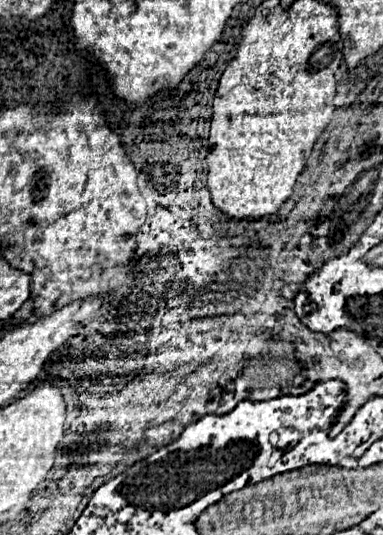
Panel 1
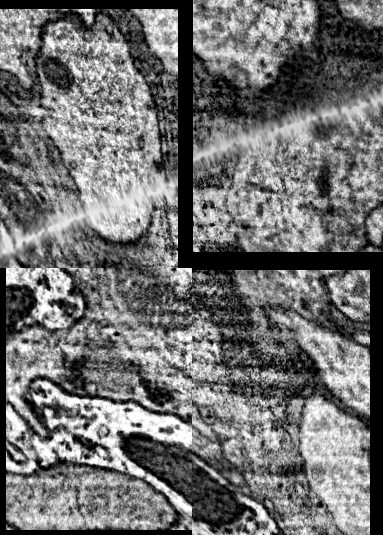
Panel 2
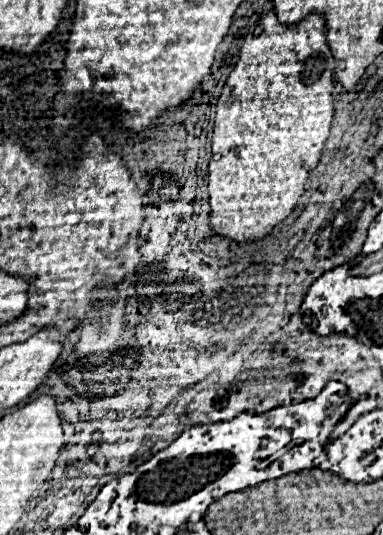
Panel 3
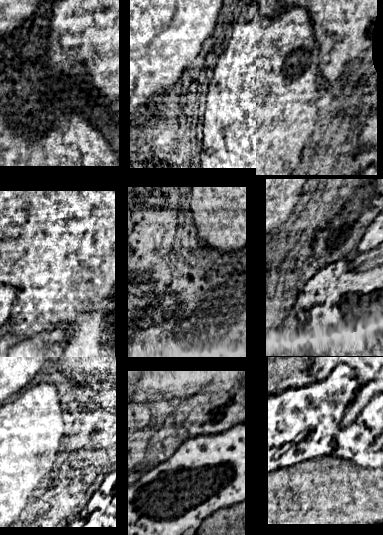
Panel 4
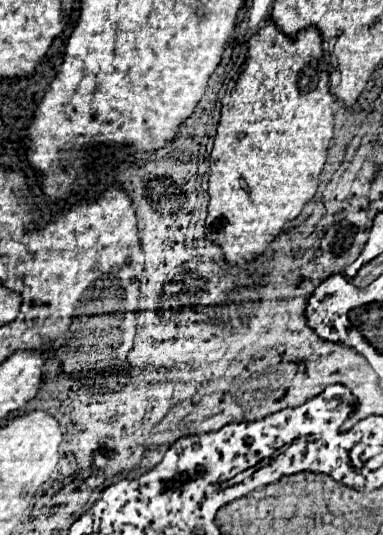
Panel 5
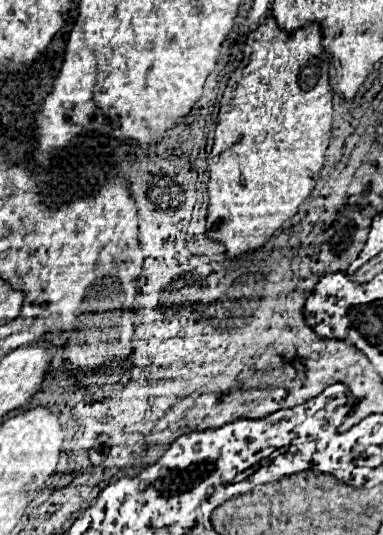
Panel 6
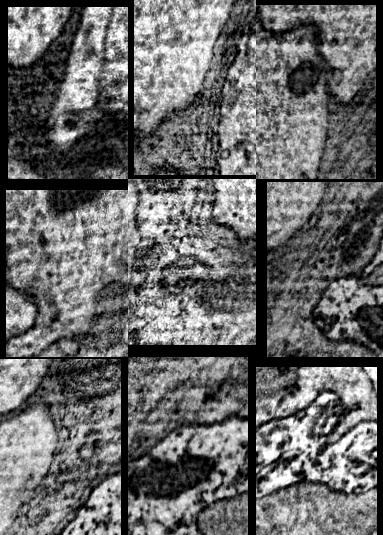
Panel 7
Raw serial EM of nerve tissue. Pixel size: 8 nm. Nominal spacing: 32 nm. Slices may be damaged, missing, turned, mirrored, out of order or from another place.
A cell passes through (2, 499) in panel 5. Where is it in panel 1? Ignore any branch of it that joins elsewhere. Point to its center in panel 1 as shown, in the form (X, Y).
(17, 450)

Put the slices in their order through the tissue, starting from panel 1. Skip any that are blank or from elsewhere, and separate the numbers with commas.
1, 2, 4, 3, 7, 6, 5

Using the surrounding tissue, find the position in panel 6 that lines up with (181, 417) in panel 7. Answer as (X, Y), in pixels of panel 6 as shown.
(190, 421)

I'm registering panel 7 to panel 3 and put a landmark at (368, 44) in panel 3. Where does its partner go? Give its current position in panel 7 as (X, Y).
(366, 54)

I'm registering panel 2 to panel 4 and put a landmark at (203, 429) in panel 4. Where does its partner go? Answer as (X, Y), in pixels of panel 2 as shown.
(173, 411)

